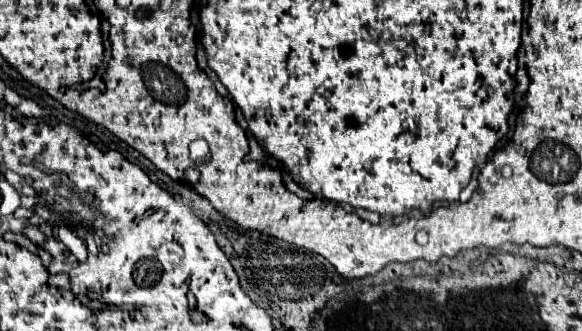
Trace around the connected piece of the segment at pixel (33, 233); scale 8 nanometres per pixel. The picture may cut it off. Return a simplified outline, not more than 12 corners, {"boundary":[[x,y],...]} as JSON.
{"boundary":[[33,215],[25,227],[25,235],[36,245],[44,246],[44,234],[36,227],[39,216]]}

